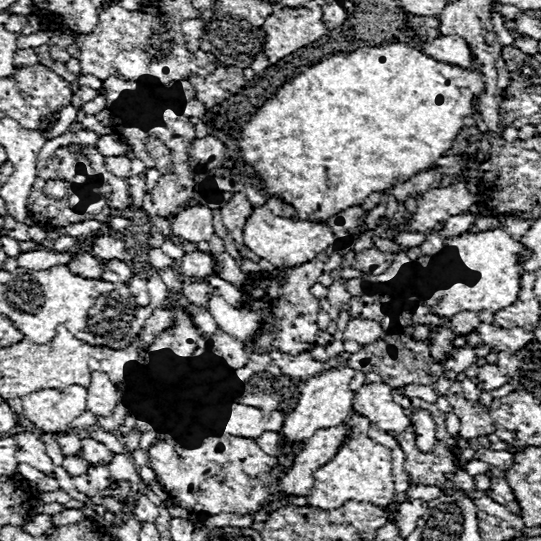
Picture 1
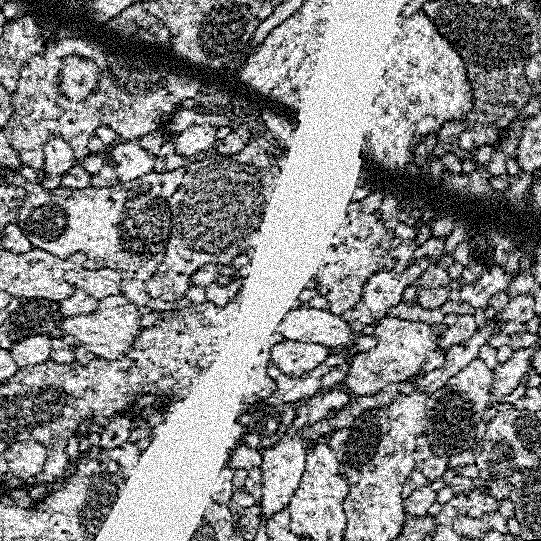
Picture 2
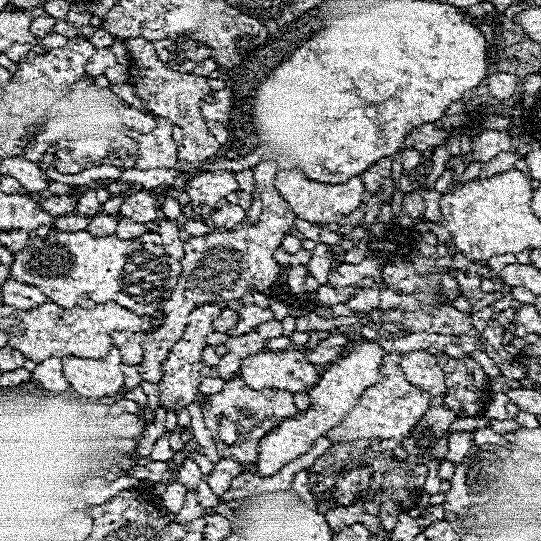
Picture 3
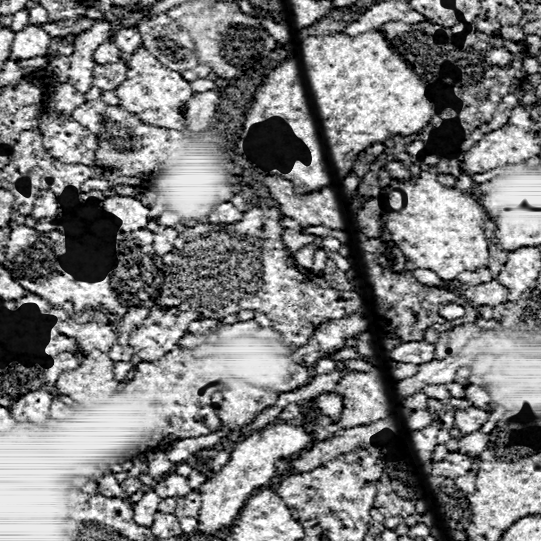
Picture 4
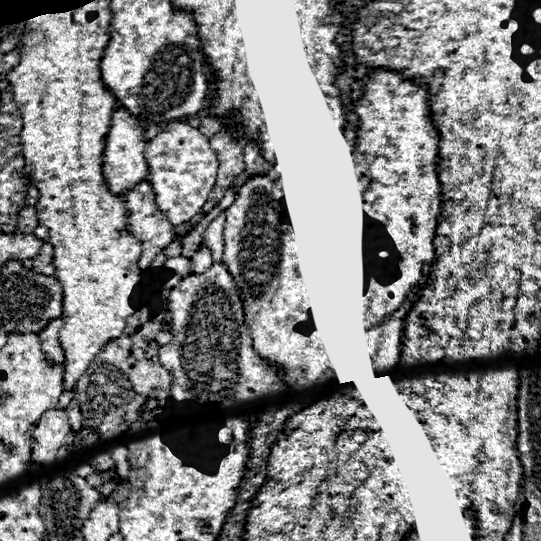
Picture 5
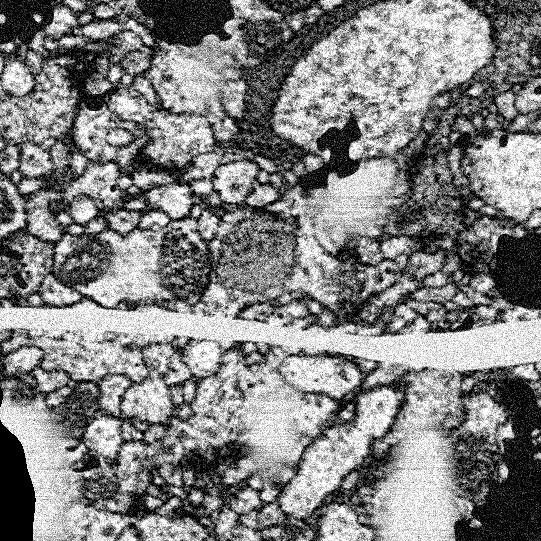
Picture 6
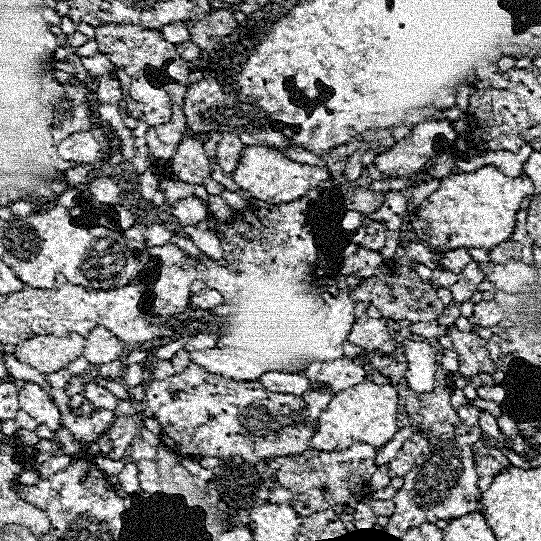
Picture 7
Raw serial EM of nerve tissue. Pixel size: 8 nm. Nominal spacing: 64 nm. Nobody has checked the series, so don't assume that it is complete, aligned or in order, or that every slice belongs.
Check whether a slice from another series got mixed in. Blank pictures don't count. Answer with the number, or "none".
5

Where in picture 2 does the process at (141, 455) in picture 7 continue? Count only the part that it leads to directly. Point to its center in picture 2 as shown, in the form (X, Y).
(245, 458)

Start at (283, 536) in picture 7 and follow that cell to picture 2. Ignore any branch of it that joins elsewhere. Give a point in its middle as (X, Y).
(316, 506)

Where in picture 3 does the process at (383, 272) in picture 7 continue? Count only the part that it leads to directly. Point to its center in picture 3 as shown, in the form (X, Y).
(447, 320)

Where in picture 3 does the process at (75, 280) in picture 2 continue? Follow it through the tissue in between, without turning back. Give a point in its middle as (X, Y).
(131, 344)

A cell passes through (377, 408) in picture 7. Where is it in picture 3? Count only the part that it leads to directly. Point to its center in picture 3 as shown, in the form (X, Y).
(388, 411)

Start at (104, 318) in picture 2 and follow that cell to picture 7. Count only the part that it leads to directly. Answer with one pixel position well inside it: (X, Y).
(47, 354)

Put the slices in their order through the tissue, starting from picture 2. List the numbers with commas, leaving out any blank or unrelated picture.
2, 4, 6, 3, 1, 7

